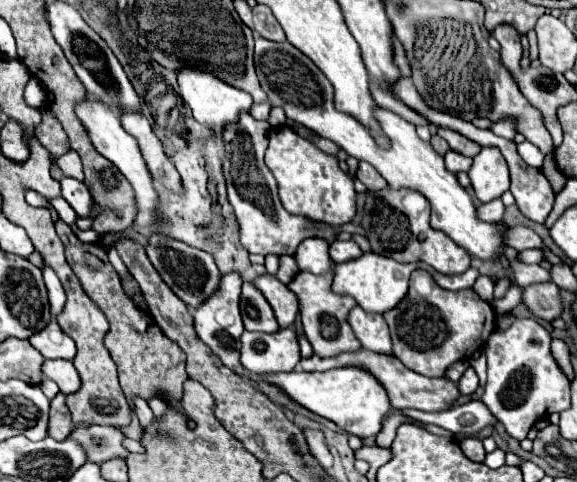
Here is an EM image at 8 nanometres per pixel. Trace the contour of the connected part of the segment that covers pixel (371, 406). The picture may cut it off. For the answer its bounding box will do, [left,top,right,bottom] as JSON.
[248,366,390,438]

